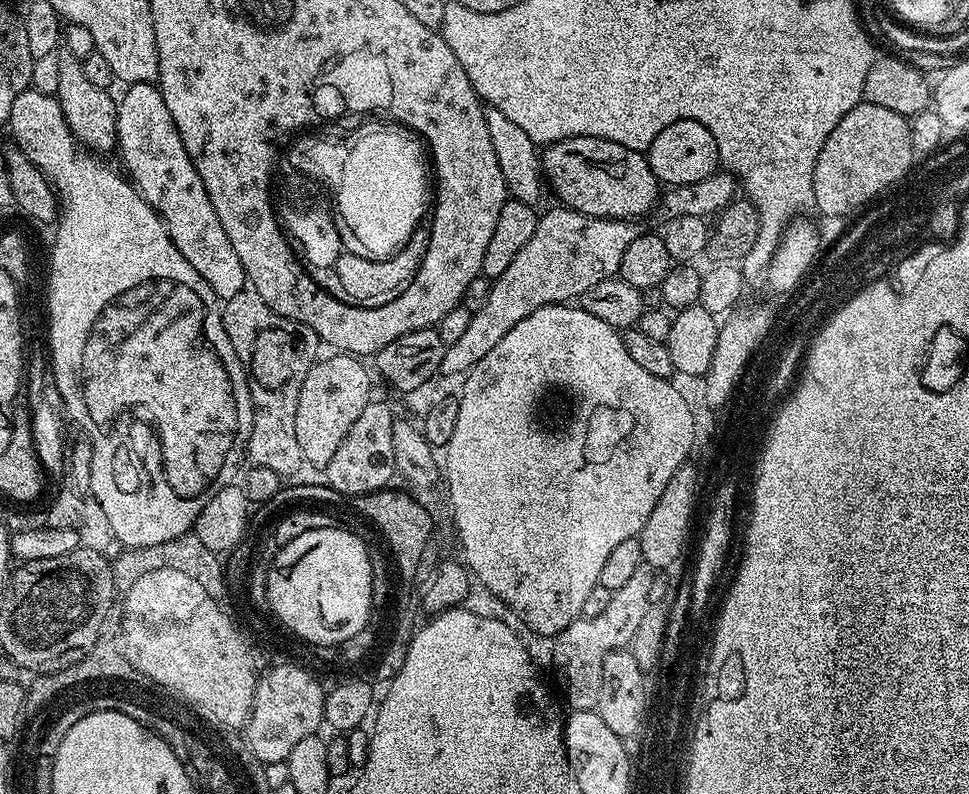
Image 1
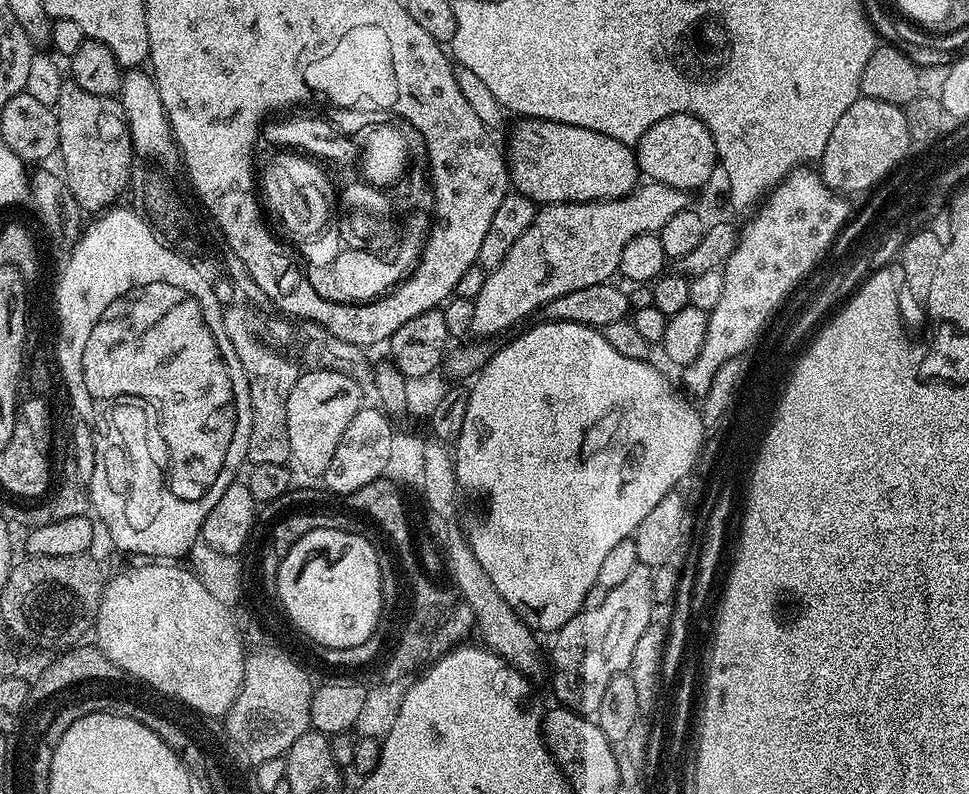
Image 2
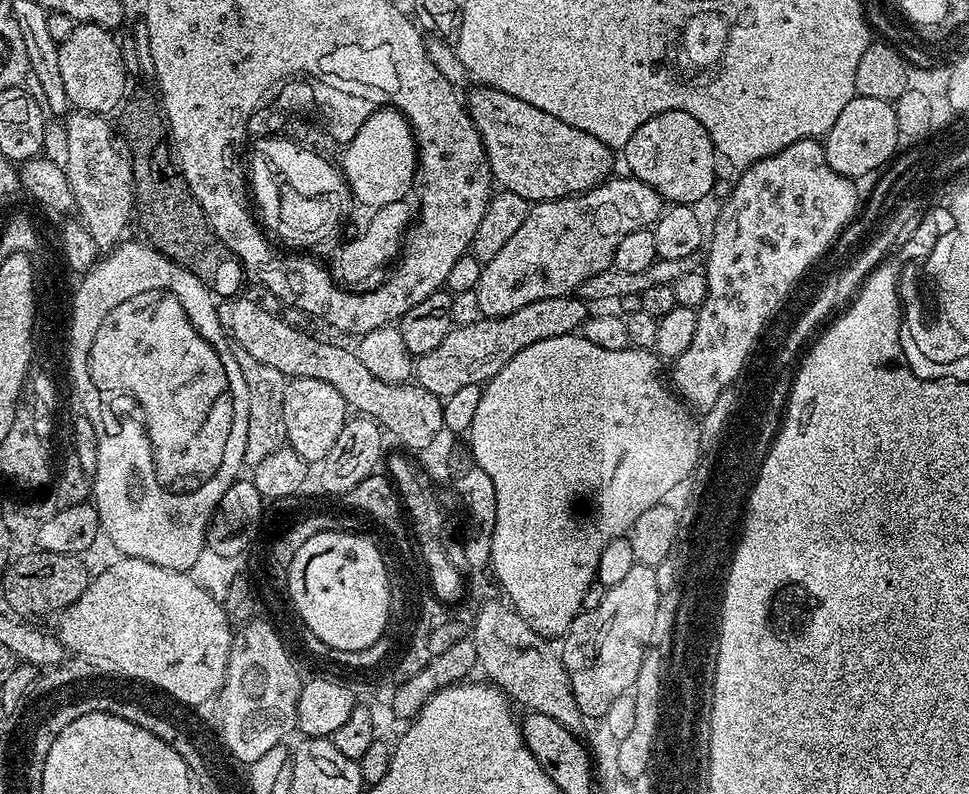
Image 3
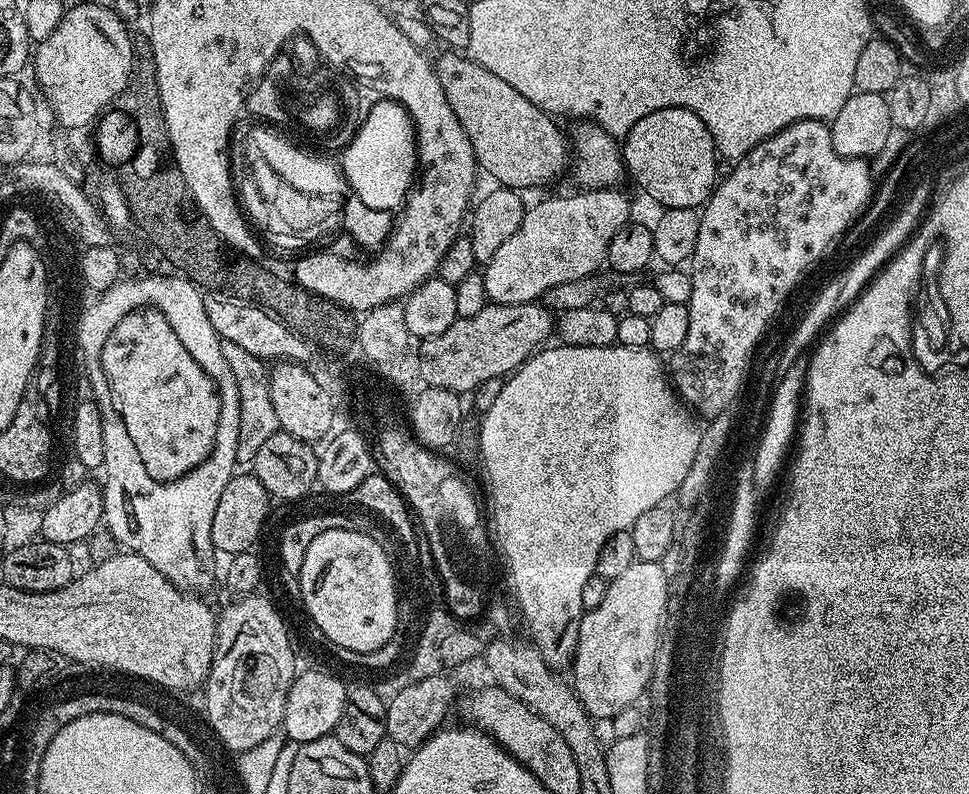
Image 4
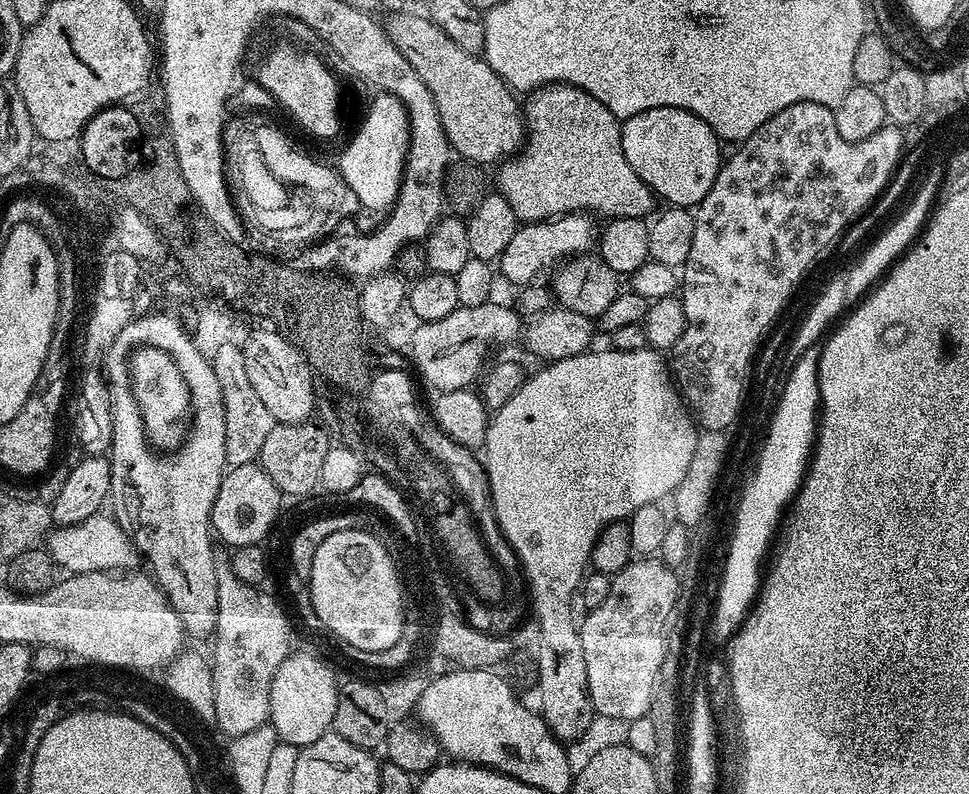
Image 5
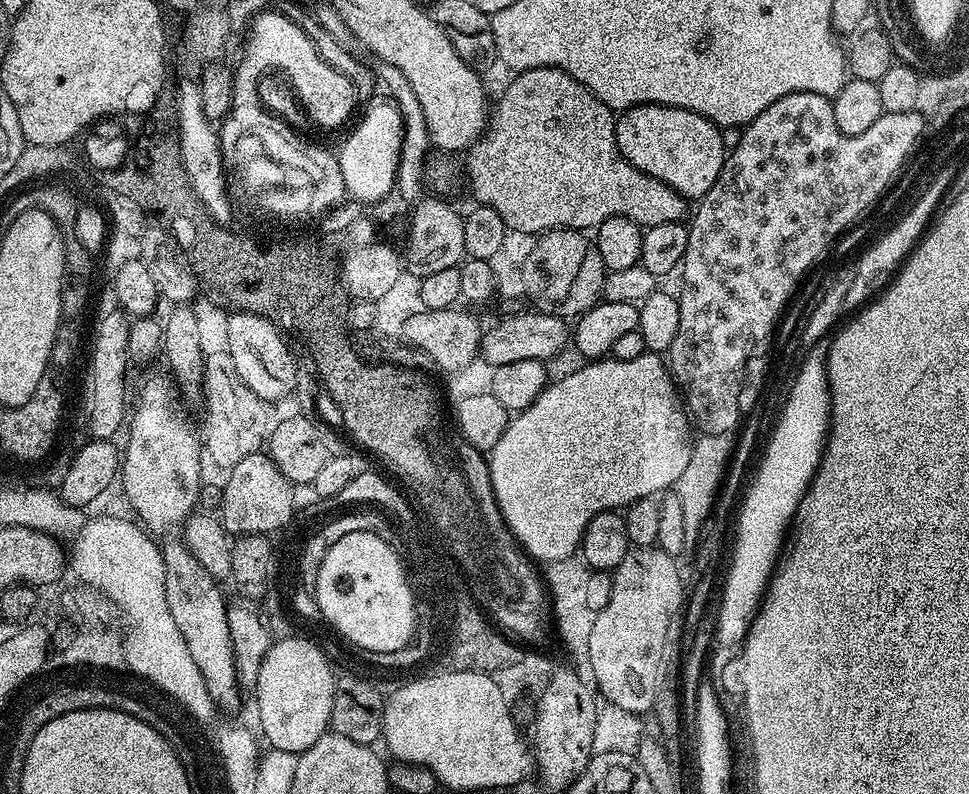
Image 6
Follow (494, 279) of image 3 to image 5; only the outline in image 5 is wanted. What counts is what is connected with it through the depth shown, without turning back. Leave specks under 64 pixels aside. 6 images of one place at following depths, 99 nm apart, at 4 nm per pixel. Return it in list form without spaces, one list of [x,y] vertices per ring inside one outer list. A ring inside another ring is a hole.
[[[572,212],[568,216],[557,216],[551,220],[540,220],[536,224],[524,224],[517,227],[514,238],[510,238],[510,246],[500,256],[498,272],[512,284],[523,286],[533,283],[544,272],[544,268],[552,270],[561,262],[585,255],[588,248],[597,243],[598,228],[592,225],[593,217],[583,212]]]

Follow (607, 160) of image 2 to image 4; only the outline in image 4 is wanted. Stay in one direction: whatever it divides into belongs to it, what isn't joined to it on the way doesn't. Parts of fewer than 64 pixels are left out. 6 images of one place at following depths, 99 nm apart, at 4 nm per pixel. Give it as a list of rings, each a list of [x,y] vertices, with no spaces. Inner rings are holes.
[[[456,50],[445,53],[438,63],[442,90],[446,90],[446,102],[450,102],[454,118],[462,122],[466,138],[470,138],[479,171],[489,172],[497,185],[517,190],[540,188],[563,172],[565,175],[570,164],[570,140],[556,125],[559,123],[467,55]]]

